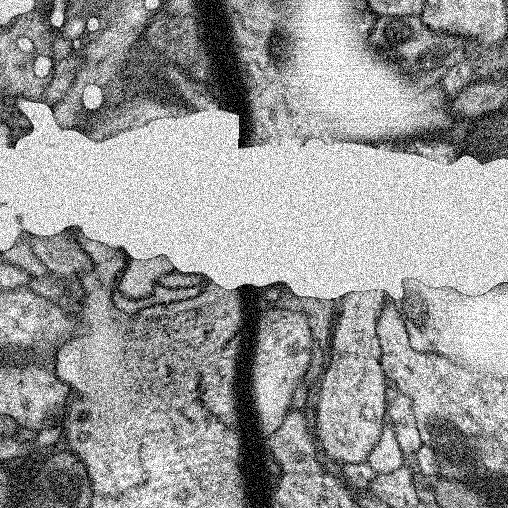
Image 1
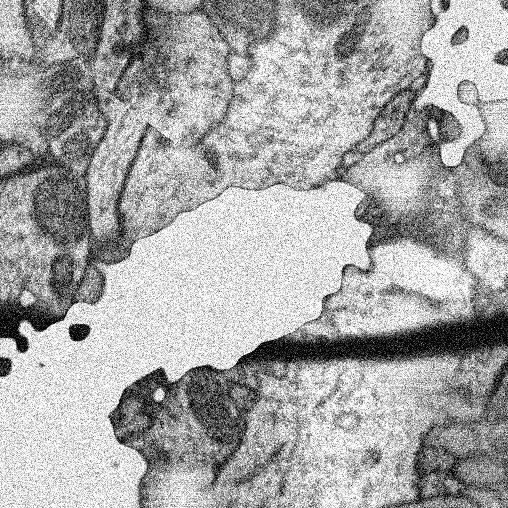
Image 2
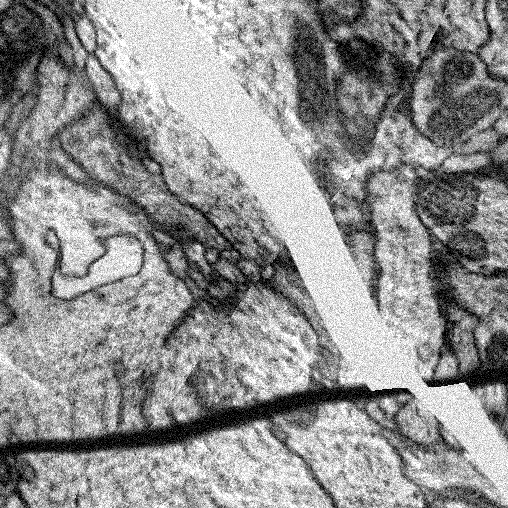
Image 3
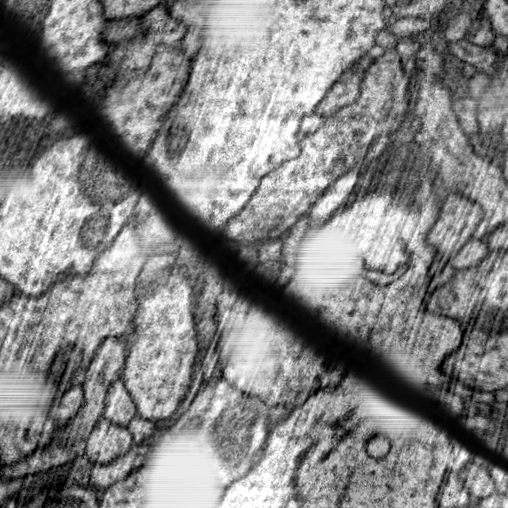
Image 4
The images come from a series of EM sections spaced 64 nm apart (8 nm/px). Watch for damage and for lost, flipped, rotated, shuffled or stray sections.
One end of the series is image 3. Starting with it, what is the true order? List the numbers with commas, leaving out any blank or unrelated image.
3, 1, 4, 2

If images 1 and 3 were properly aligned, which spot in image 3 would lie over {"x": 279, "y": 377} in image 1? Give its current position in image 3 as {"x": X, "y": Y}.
{"x": 297, "y": 364}

